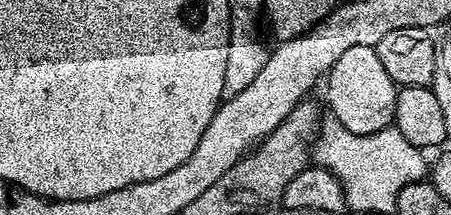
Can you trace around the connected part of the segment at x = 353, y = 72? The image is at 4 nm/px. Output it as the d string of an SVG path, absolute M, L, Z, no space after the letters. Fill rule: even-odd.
M354 45L354 49L342 53L329 69L328 107L331 118L337 119L350 133L378 133L378 129L389 126L396 117L396 82L386 73L382 61L378 61L375 47Z

